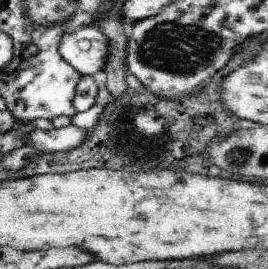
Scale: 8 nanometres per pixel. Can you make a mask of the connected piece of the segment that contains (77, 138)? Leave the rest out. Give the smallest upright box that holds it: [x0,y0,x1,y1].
[24,125,90,153]

